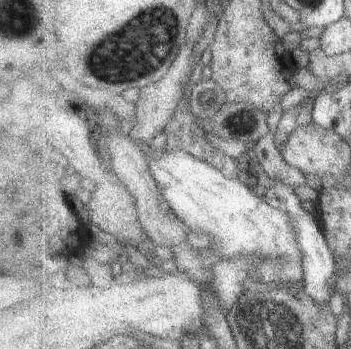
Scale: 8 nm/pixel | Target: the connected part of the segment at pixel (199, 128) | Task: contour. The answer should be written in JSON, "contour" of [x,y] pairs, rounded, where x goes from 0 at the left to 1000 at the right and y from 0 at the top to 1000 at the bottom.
{"contour":[[[530,275],[513,292],[507,318],[470,370],[479,407],[473,427],[487,433],[524,430],[564,456],[601,467],[655,510],[684,507],[678,453],[655,450],[624,418],[593,404],[581,344],[570,341],[544,309]]]}

